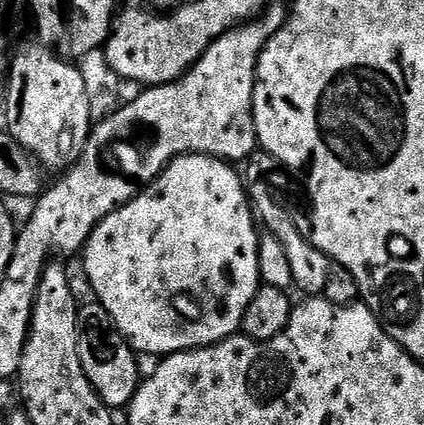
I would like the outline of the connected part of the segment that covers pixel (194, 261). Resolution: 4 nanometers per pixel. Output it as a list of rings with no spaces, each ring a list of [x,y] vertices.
[[[179,156],[164,168],[152,184],[147,185],[146,194],[132,198],[125,206],[121,206],[113,214],[109,214],[93,230],[93,234],[83,247],[83,272],[95,291],[94,299],[103,305],[103,308],[113,318],[121,335],[126,336],[131,342],[136,353],[154,358],[172,356],[175,352],[188,352],[191,348],[207,348],[211,344],[218,344],[228,336],[236,335],[243,323],[243,315],[253,302],[253,294],[261,286],[259,279],[259,237],[260,229],[257,227],[256,217],[253,215],[251,202],[247,198],[244,177],[239,177],[234,172],[232,165],[226,160],[218,160],[212,156]]]

